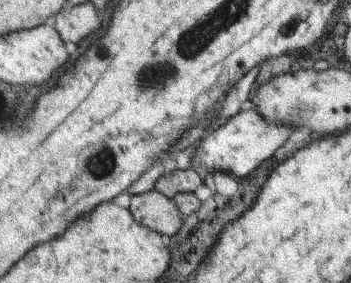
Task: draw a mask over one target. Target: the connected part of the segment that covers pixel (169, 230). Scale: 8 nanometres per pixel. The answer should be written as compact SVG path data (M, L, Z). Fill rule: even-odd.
M155 189L141 194L131 194L131 204L128 209L138 224L168 237L176 235L184 221L177 203Z

